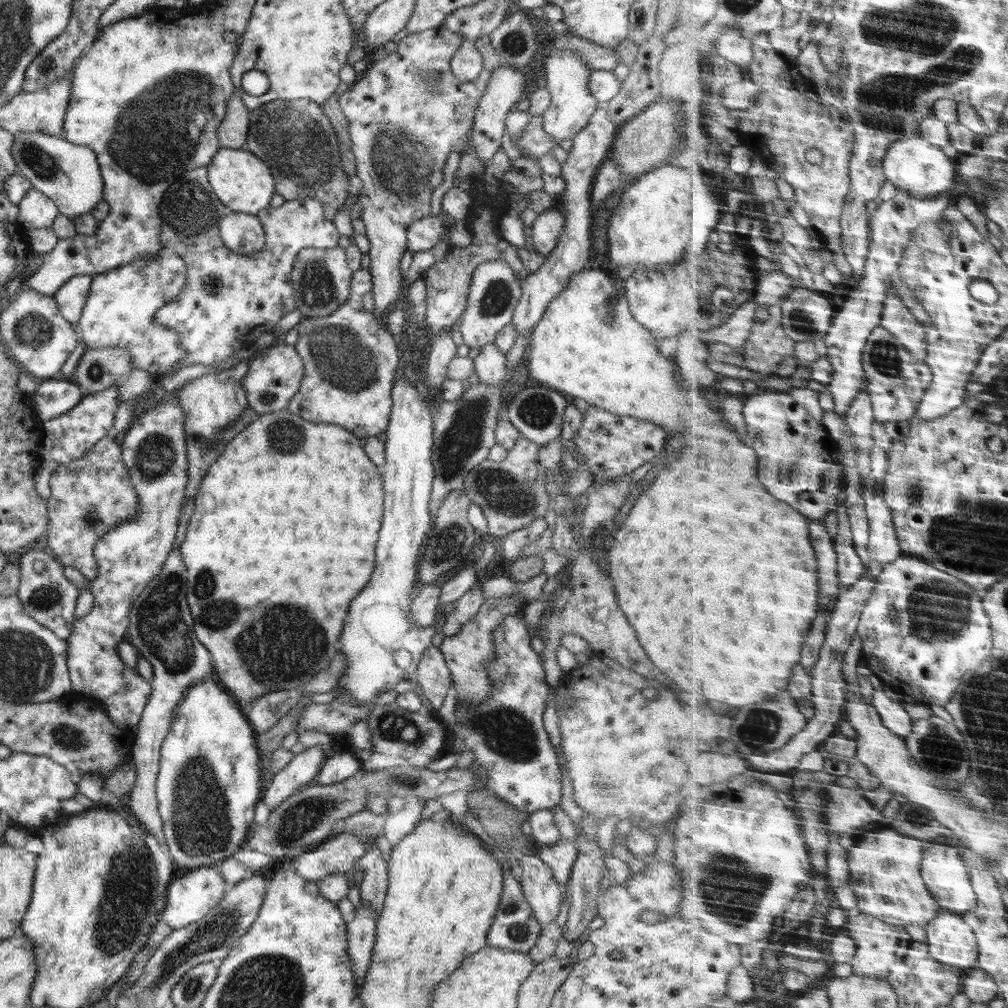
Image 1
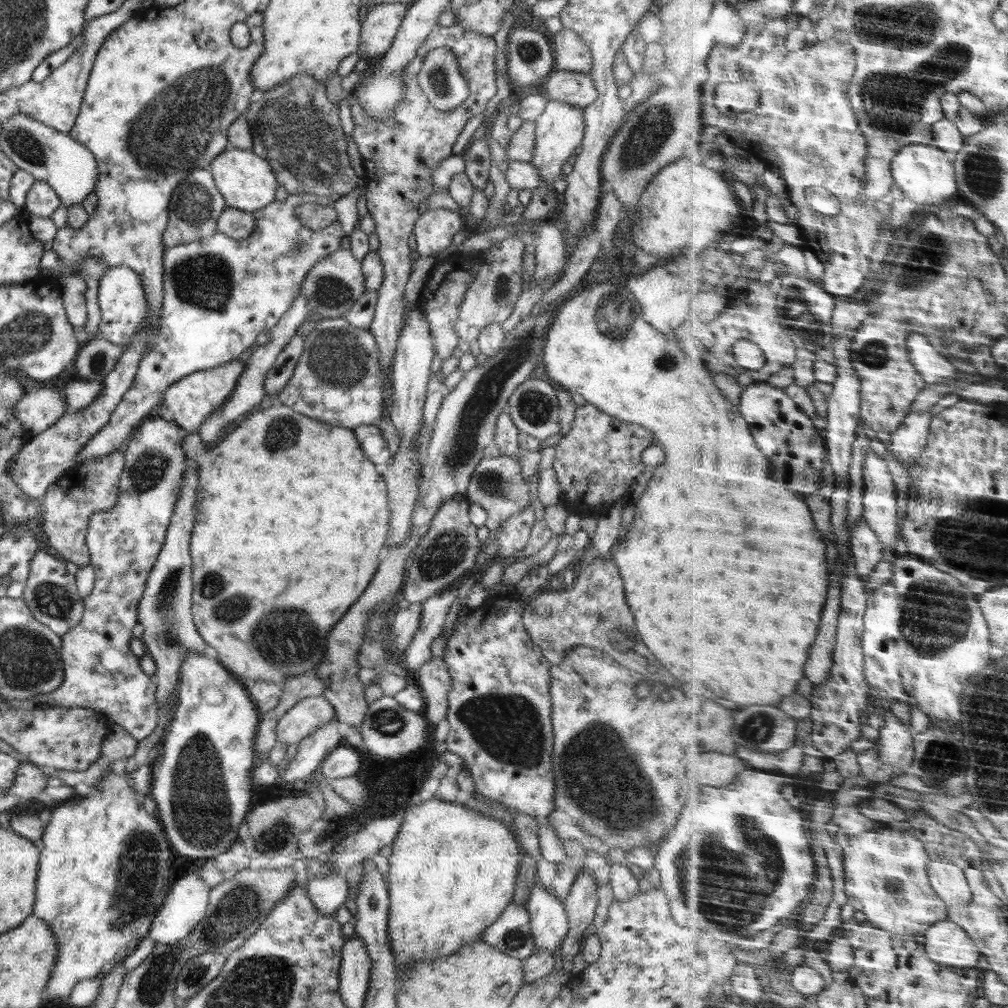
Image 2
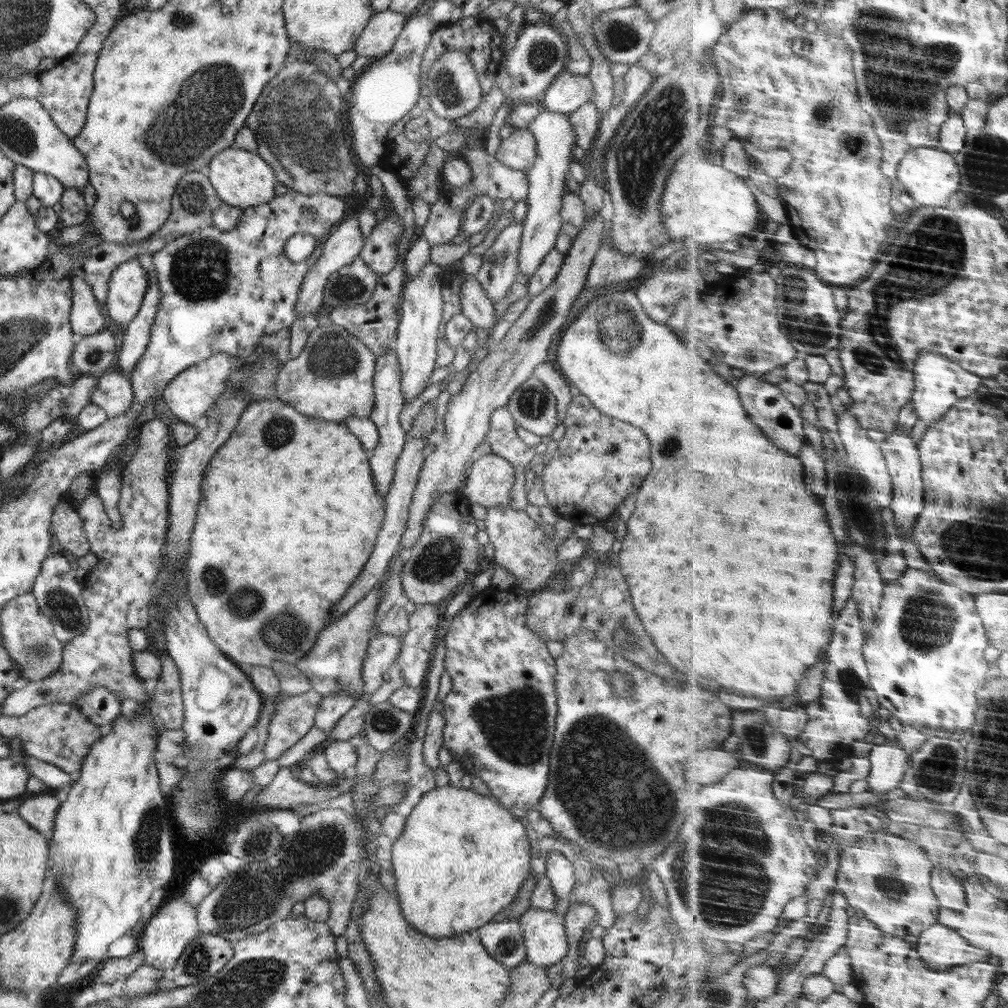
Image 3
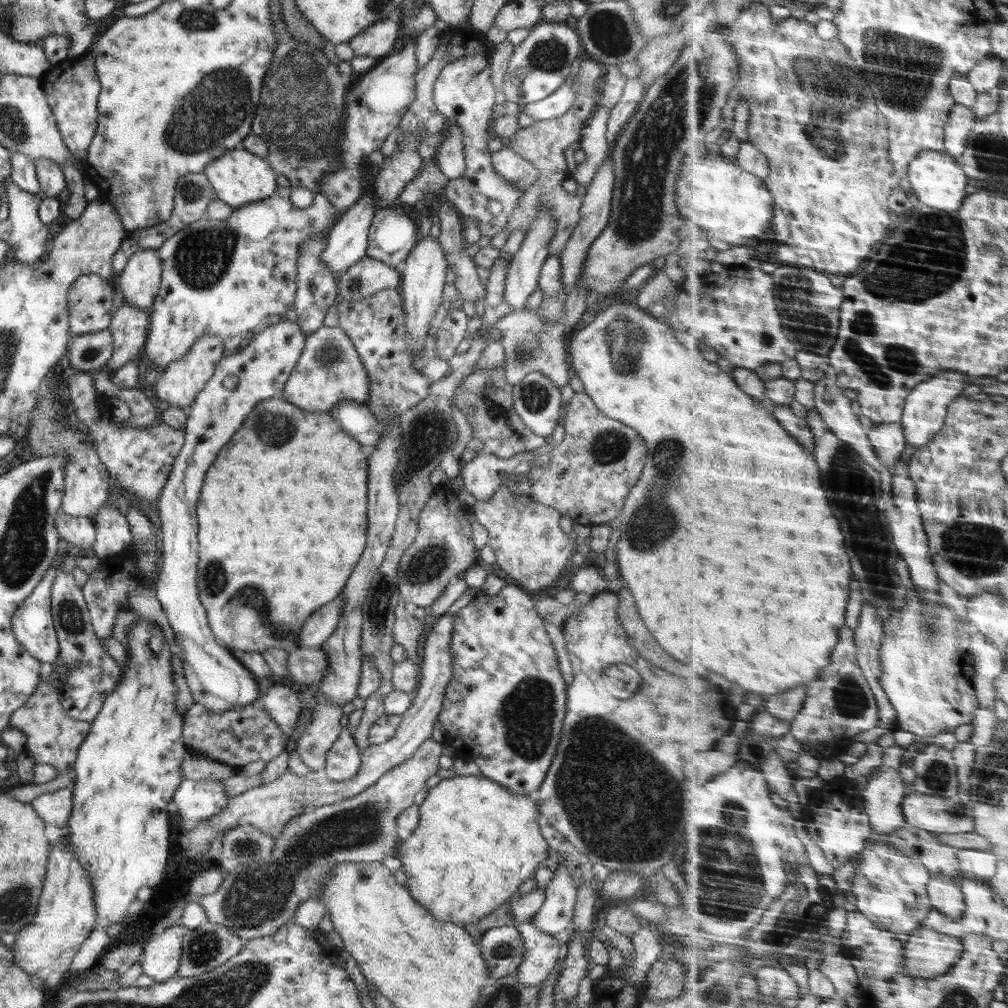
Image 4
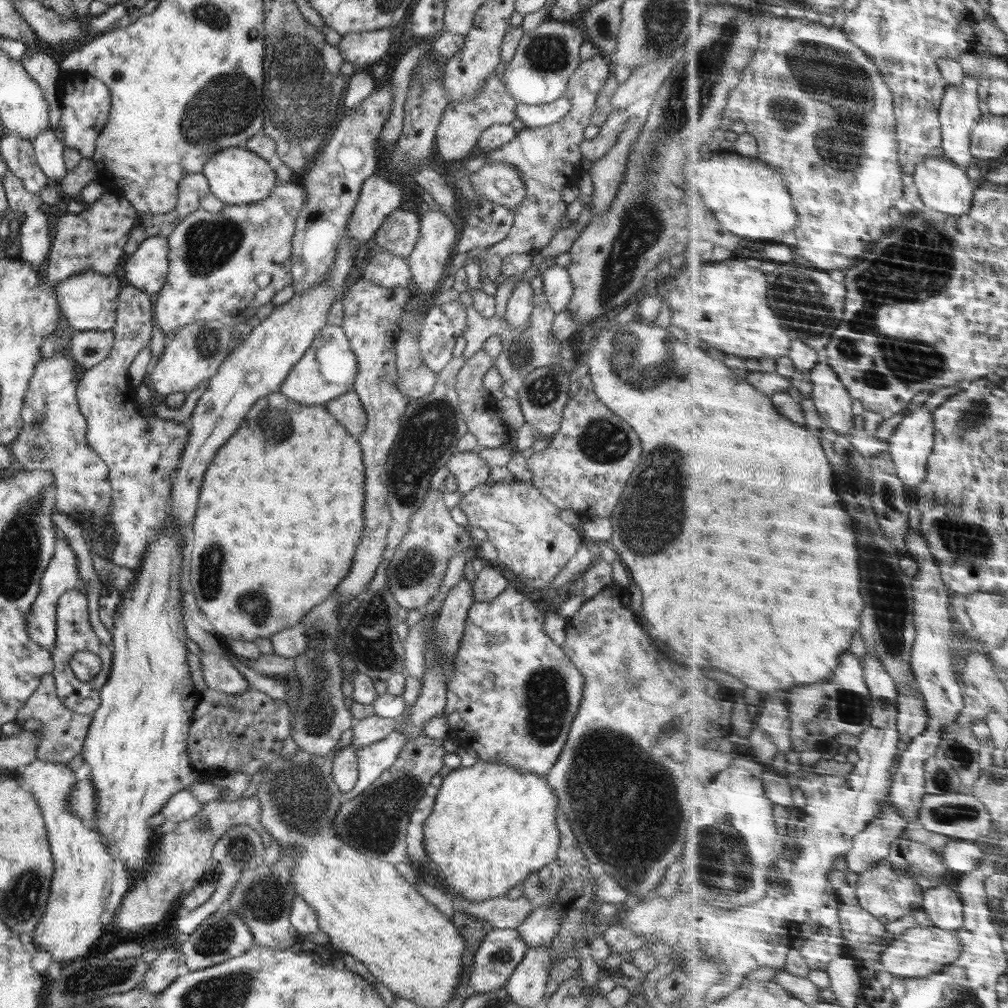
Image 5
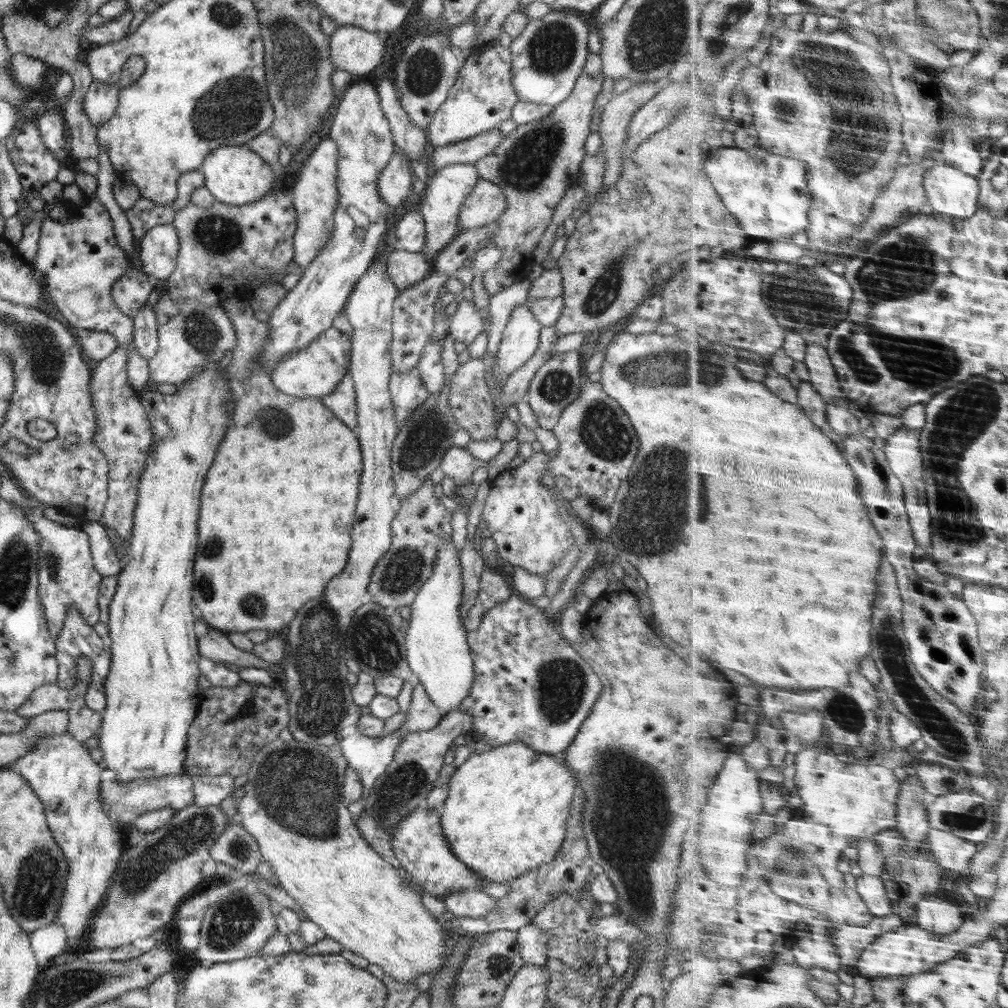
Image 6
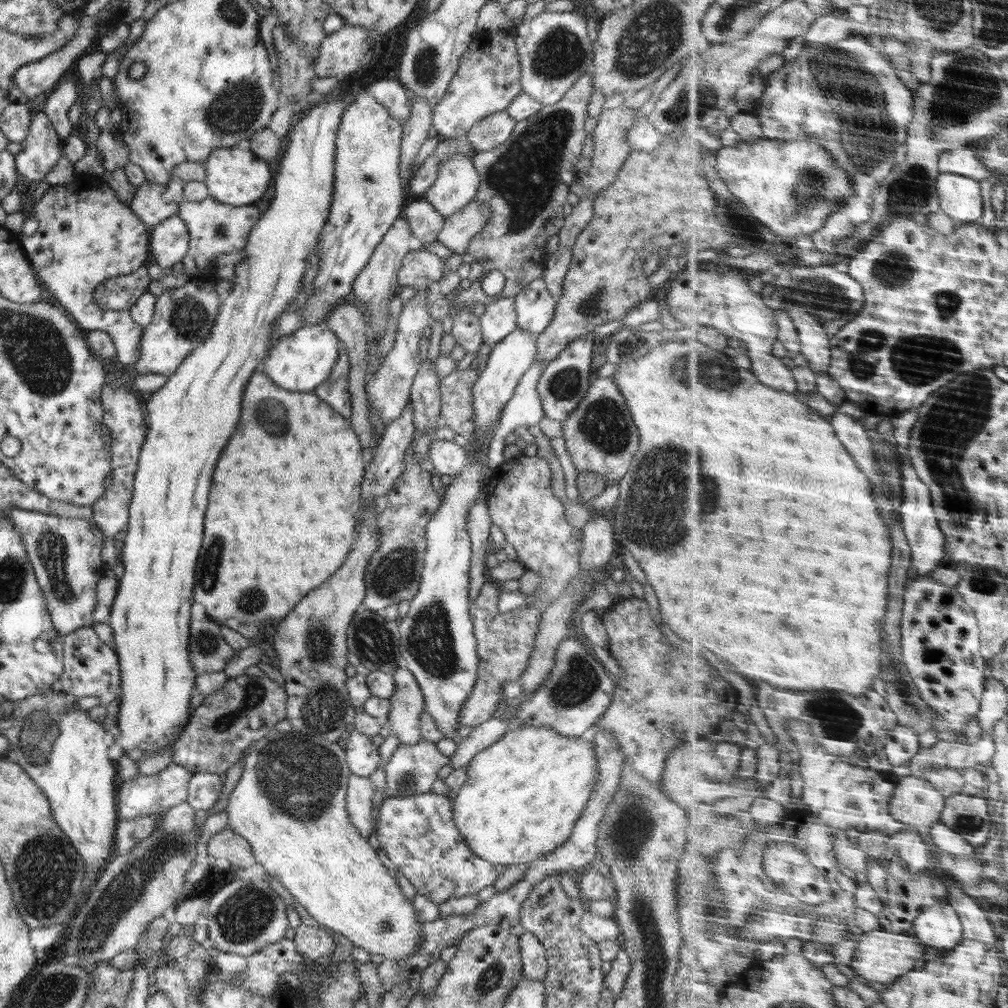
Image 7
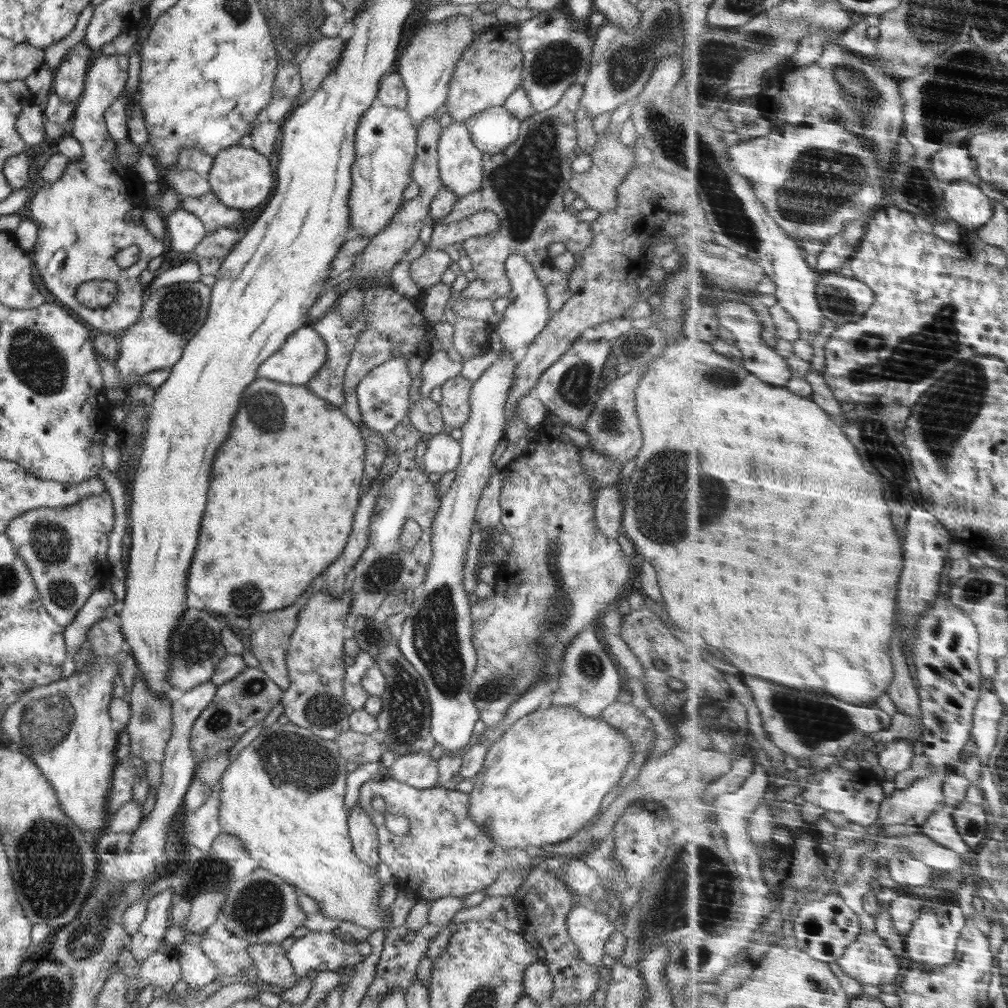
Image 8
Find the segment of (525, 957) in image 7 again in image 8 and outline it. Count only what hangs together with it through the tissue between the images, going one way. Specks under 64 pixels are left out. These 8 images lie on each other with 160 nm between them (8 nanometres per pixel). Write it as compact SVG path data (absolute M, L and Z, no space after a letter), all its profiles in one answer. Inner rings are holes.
M539 960L526 966L523 974L524 992L539 1006L550 1002L553 991L553 978L545 963Z

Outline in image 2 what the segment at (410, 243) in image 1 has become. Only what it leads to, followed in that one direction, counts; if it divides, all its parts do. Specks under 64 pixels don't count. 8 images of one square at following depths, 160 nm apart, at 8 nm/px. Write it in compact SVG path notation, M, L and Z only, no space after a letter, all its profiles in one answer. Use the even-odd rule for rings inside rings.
M440 208L421 214L414 224L414 238L419 256L434 256L449 248L455 235L464 230L465 218Z

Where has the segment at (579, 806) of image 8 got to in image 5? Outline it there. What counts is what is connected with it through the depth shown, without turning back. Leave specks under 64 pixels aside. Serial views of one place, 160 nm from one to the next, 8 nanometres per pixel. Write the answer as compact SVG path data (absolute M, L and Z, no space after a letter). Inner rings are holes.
M480 760L470 767L461 766L454 769L444 778L444 782L442 782L442 786L440 786L436 795L432 812L426 818L425 825L423 826L423 852L427 856L426 870L430 870L444 888L453 890L453 892L459 892L459 896L463 896L465 900L480 902L481 900L496 898L497 896L506 897L507 892L524 882L527 876L556 860L561 834L559 833L555 818L559 812L558 797L548 787L545 778L540 777L540 775L524 773L523 770L519 770L515 766L508 766L501 762L484 762Z

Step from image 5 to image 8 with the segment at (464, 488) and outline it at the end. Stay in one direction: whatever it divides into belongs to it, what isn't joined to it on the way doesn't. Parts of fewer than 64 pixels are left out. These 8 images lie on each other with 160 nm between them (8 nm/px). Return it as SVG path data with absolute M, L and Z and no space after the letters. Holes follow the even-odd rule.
M448 433L432 435L425 451L424 468L434 474L456 470L461 459L461 447Z

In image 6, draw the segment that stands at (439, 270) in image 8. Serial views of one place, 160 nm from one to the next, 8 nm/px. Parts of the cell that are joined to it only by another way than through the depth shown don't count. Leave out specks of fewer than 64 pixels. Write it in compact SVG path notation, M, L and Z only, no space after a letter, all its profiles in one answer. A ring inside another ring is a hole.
M396 249L385 258L387 275L401 292L426 276L430 261L421 252Z

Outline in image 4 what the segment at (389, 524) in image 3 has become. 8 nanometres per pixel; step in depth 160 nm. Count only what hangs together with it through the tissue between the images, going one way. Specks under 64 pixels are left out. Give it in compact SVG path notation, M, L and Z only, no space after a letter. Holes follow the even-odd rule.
M342 594L336 600L328 602L324 608L316 610L312 618L303 624L298 636L298 648L318 650L328 640L334 629L338 626L343 611L345 598Z

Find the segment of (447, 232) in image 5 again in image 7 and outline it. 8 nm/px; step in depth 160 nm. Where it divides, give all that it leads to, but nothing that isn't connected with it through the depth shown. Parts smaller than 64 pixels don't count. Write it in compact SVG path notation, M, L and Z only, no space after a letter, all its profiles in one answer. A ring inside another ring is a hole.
M453 152L438 164L437 178L422 196L444 218L459 211L474 200L480 186L472 155Z

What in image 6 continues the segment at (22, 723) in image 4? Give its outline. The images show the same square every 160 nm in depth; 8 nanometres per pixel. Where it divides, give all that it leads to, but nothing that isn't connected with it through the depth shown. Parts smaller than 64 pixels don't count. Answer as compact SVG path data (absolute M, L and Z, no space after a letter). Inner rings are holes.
M80 657L76 661L77 668L77 684L71 689L65 689L58 685L42 685L39 686L34 692L28 697L28 700L24 702L21 708L17 709L18 715L24 719L32 719L38 717L38 715L54 711L66 711L68 713L69 723L67 731L78 741L88 741L90 737L99 732L102 717L98 714L98 711L87 708L85 694L90 684L90 675L92 675L92 661L86 657Z

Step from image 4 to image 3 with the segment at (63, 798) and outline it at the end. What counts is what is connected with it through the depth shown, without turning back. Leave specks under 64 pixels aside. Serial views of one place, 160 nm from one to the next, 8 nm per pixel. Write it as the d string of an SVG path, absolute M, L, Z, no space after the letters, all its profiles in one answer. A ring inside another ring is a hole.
M49 790L23 797L16 813L49 840L53 836L55 816L60 805L55 790Z

